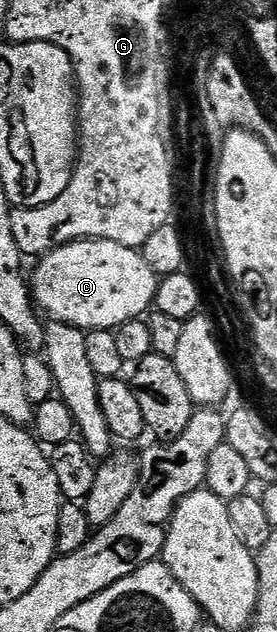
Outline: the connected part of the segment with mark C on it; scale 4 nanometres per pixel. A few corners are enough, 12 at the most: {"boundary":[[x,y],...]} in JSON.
{"boundary":[[87,238],[32,270],[35,307],[87,332],[154,305],[138,250]]}

